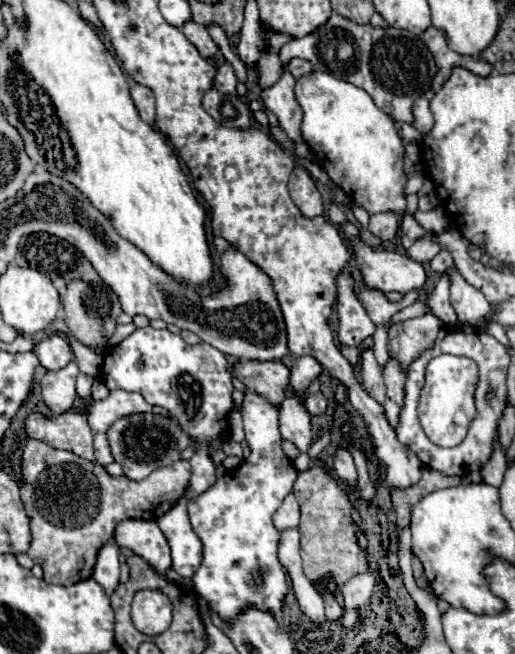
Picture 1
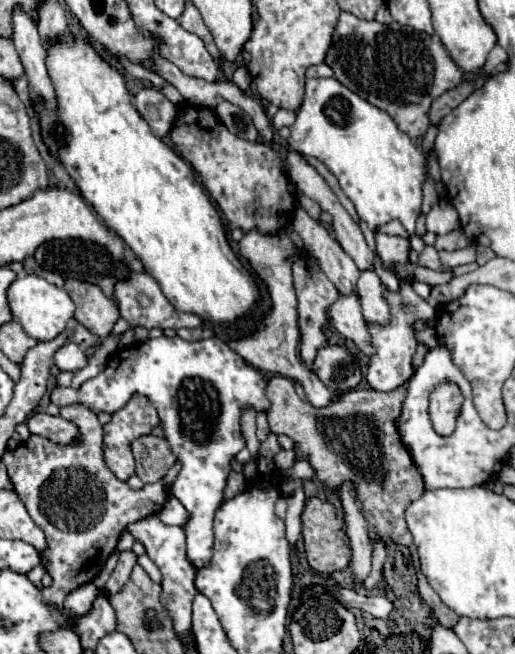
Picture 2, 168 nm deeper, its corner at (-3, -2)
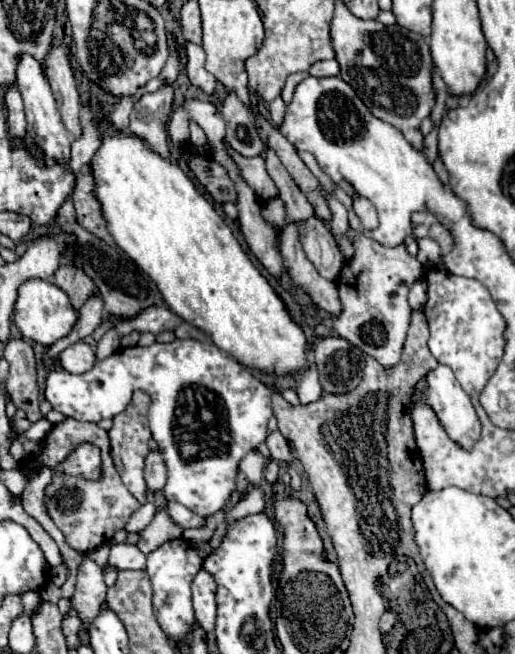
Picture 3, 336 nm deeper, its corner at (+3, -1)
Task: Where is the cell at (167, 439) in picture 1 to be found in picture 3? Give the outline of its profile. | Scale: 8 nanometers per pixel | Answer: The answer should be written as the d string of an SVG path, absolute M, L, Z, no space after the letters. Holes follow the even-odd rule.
M151 451L145 459L145 481L151 491L161 491L165 487L167 467L159 451Z

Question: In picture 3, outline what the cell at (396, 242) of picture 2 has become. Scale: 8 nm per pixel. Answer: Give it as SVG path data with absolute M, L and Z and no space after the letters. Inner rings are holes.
M353 229L347 231L347 239L353 243L355 255L345 261L337 279L343 307L341 313L331 315L333 329L339 333L339 337L347 339L363 353L373 355L383 367L393 367L393 363L397 363L401 357L409 327L411 307L407 303L407 293L411 285L423 275L421 263L407 253L405 245L381 247L381 243Z

